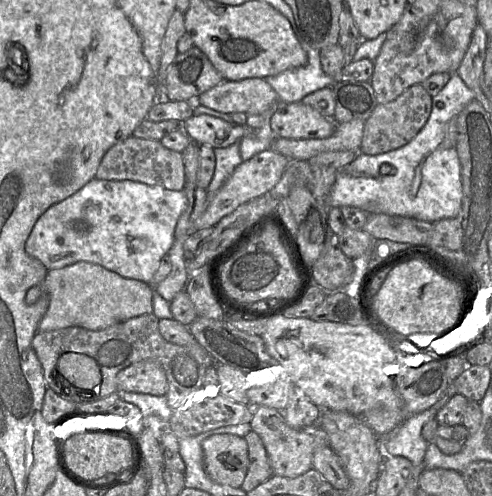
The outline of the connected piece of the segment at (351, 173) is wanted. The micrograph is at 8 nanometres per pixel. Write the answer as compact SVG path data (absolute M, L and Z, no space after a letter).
M457 73L451 74L444 88L432 97L432 111L427 123L408 144L377 155L359 152L348 167L337 173L329 195L329 207L354 206L369 214L409 217L431 223L458 217L463 203L463 182L457 152L456 120L464 107L474 99L476 99L475 94L462 78Z

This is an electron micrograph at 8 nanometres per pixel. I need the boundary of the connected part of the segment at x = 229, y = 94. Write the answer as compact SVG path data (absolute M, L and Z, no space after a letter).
M264 78L224 80L202 93L195 105L232 114L261 115L278 104L278 95Z

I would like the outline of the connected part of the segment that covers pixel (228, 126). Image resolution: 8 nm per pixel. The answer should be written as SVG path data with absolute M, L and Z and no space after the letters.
M193 115L186 119L181 129L199 145L213 148L224 148L239 141L244 132L252 131L246 125L227 122L221 118L204 115Z

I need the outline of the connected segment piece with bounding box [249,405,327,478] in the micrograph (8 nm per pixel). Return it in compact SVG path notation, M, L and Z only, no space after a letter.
M251 405L251 429L256 432L265 447L272 473L283 477L297 477L312 468L314 451L327 444L327 434L318 425L294 429L284 420L283 412L265 405Z

